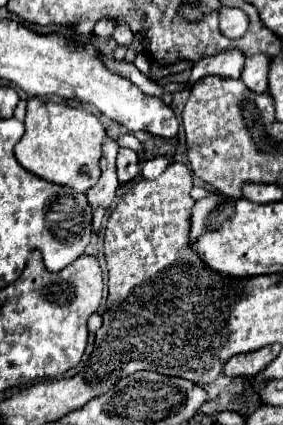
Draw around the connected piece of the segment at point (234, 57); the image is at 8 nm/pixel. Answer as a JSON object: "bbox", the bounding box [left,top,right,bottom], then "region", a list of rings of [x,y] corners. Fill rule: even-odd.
{"bbox":[186,50,246,88],"region":[[[226,50],[220,52],[216,56],[208,56],[202,58],[194,68],[192,74],[186,82],[186,88],[194,86],[196,80],[206,78],[206,76],[222,76],[222,78],[240,78],[242,74],[242,66],[244,66],[246,56],[238,50]]]}

